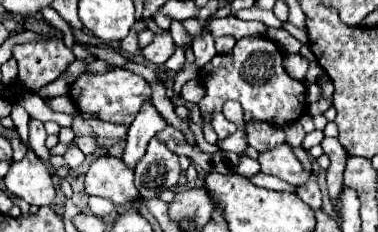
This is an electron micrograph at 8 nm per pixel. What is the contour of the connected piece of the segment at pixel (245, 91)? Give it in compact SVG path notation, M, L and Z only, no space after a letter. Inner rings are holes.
M242 37L236 41L234 49L226 55L216 55L210 63L202 67L202 81L206 87L206 97L198 103L202 113L212 115L214 131L220 139L230 137L236 131L236 125L222 115L222 105L226 99L236 99L242 103L244 121L266 121L276 125L286 125L296 121L306 111L306 83L292 79L282 65L284 53L280 47L264 37Z

